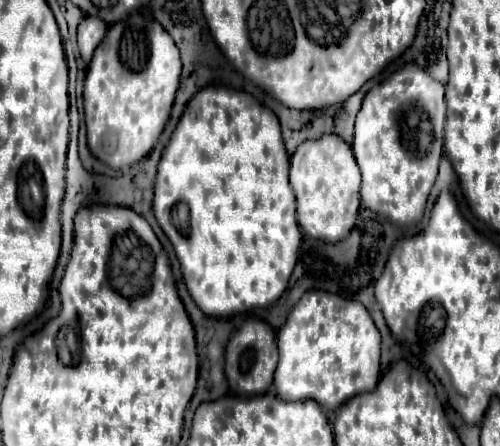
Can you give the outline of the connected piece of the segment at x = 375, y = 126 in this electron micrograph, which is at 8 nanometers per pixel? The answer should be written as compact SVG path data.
M416 61L406 63L402 69L392 73L386 81L374 85L364 95L362 107L356 115L356 133L352 141L352 151L362 173L360 195L364 207L380 213L382 217L398 225L410 225L422 219L430 189L438 175L438 163L444 145L444 121L446 121L444 85L432 79Z

